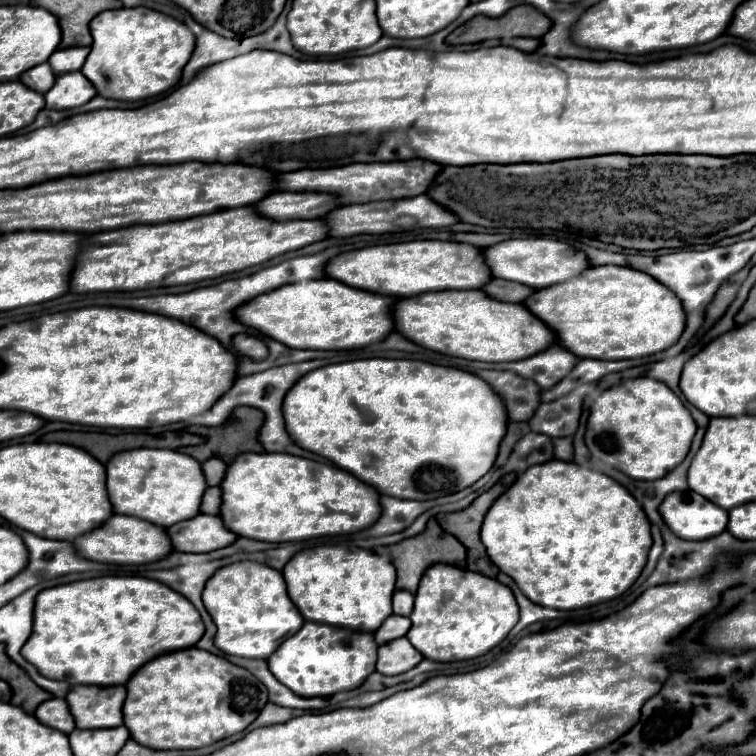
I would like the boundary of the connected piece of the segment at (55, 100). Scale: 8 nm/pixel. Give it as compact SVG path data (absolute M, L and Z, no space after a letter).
M73 72L57 76L55 86L45 94L45 102L49 110L69 110L83 106L95 94L95 86L81 72Z

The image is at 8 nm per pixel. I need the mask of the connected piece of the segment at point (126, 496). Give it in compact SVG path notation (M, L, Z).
M137 448L119 452L107 462L107 490L115 514L135 516L163 528L193 518L201 508L207 488L205 474L201 474L201 462L175 450Z

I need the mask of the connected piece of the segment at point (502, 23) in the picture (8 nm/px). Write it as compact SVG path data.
M517 6L501 18L477 16L469 20L447 36L447 44L477 44L487 38L541 38L549 26L551 20L543 12L531 6Z

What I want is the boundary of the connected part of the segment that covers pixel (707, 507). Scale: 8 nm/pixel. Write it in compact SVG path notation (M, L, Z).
M693 490L671 492L659 506L669 530L685 540L707 540L727 526L727 510L711 504Z

